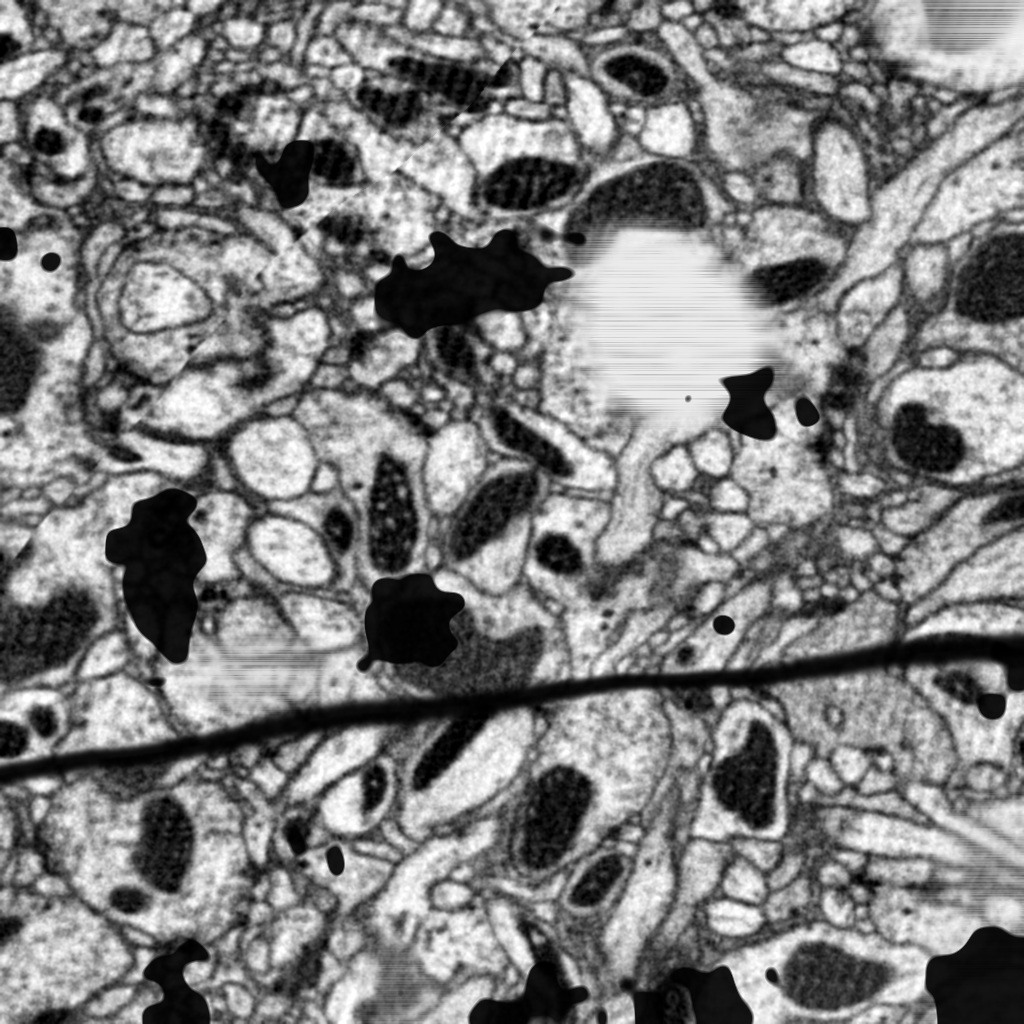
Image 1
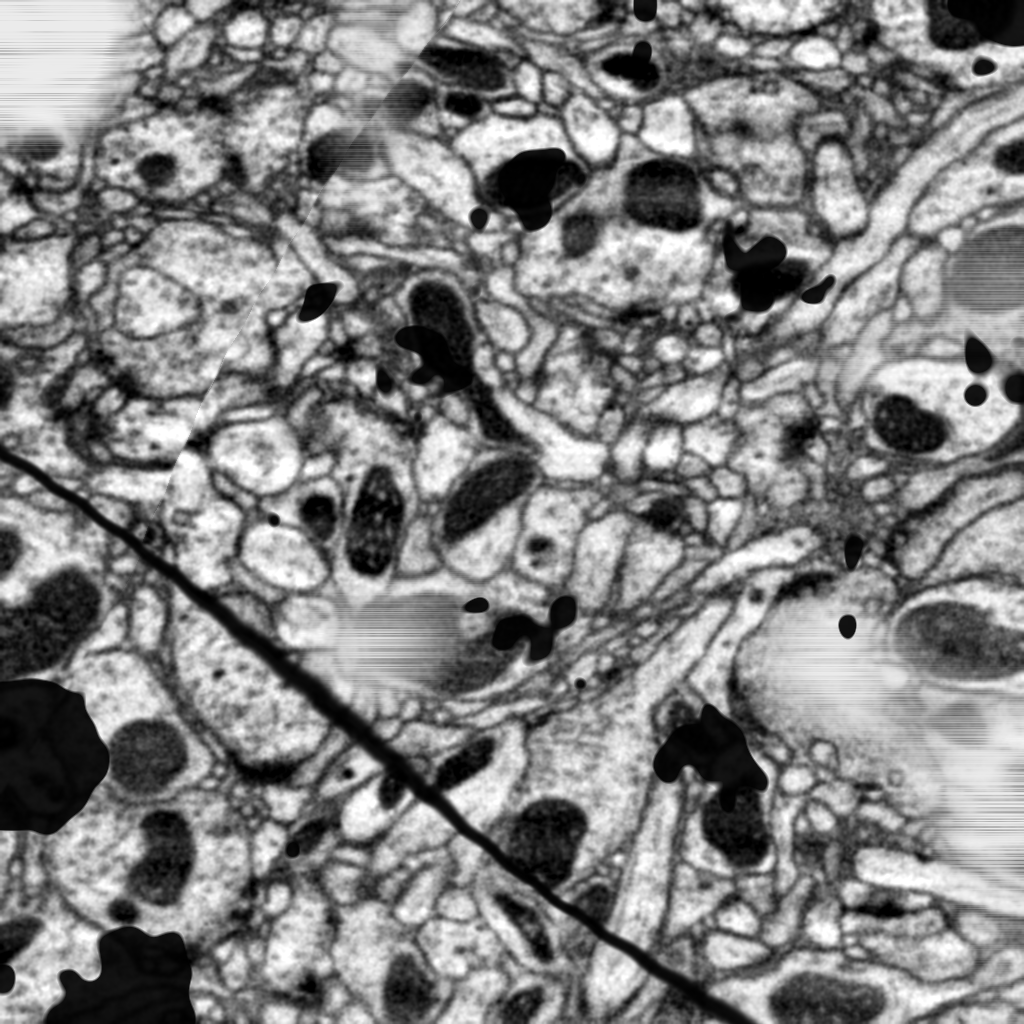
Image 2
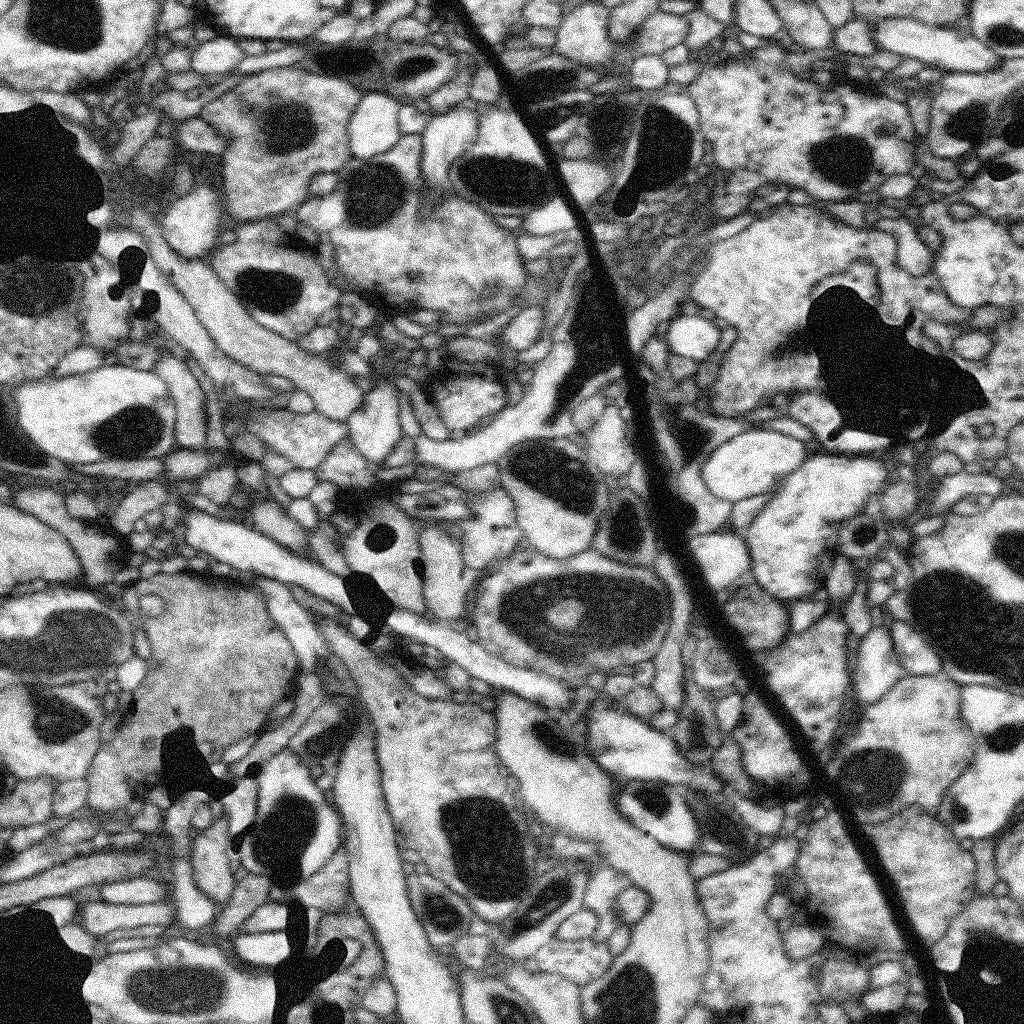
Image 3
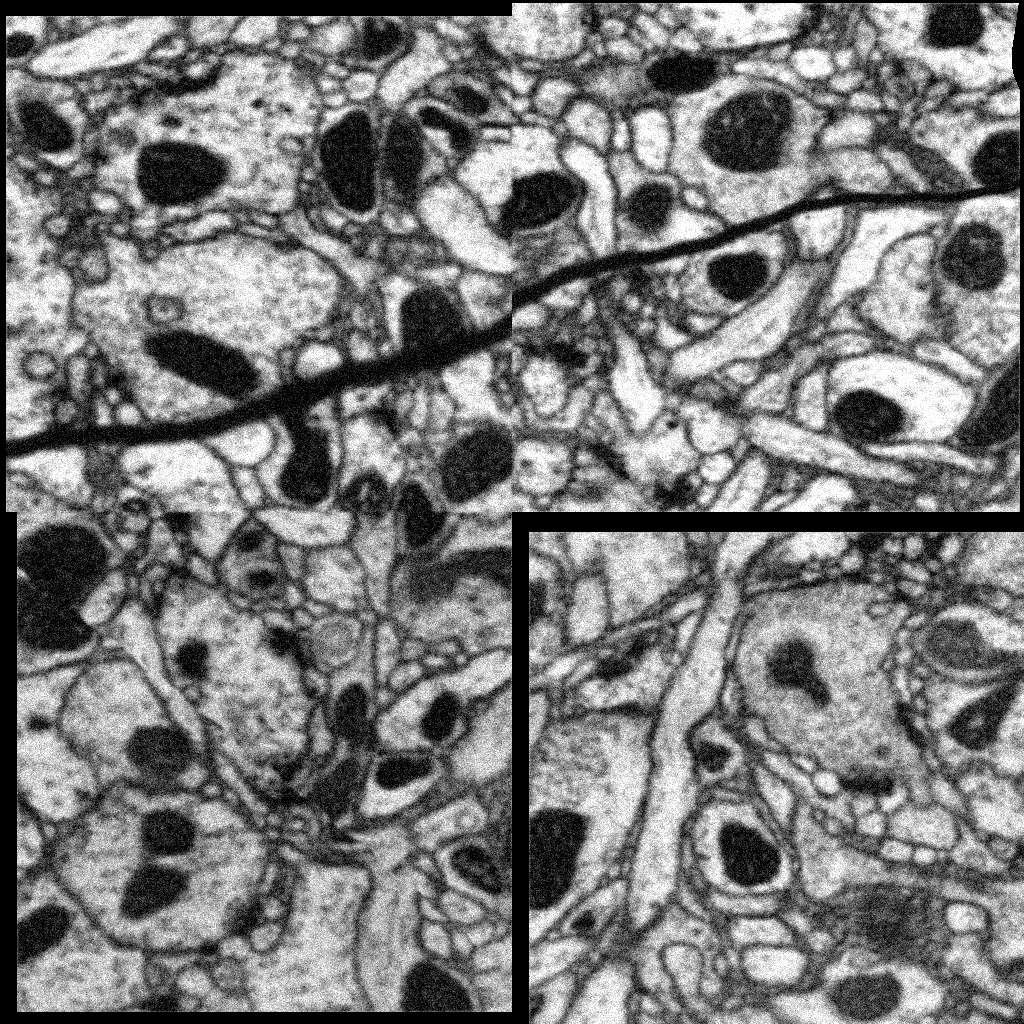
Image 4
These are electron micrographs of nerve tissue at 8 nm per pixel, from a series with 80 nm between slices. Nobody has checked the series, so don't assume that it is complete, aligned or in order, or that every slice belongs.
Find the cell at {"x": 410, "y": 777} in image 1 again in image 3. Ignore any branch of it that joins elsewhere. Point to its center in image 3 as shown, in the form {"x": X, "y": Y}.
{"x": 636, "y": 1007}

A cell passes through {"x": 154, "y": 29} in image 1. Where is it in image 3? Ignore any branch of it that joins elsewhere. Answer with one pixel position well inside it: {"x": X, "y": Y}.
{"x": 835, "y": 5}

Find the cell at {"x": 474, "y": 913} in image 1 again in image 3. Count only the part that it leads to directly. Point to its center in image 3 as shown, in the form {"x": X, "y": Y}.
{"x": 583, "y": 961}

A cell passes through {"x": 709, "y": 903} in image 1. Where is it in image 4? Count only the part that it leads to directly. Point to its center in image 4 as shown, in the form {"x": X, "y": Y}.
{"x": 769, "y": 966}

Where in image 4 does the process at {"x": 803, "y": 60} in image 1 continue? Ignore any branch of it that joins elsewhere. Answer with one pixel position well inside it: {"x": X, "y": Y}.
{"x": 815, "y": 63}

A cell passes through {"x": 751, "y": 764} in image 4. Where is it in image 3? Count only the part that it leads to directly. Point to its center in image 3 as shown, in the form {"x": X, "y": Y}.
{"x": 240, "y": 799}

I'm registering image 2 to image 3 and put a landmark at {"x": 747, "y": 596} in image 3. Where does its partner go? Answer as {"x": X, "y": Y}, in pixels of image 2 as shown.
{"x": 242, "y": 593}

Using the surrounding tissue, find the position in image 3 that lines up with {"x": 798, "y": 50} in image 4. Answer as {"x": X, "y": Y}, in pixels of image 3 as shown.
{"x": 221, "y": 45}

